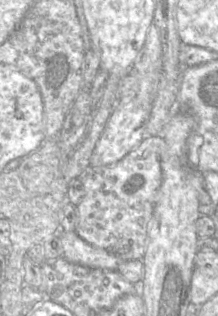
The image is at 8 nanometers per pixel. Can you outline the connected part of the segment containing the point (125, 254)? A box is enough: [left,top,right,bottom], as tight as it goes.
[75,136,167,261]

